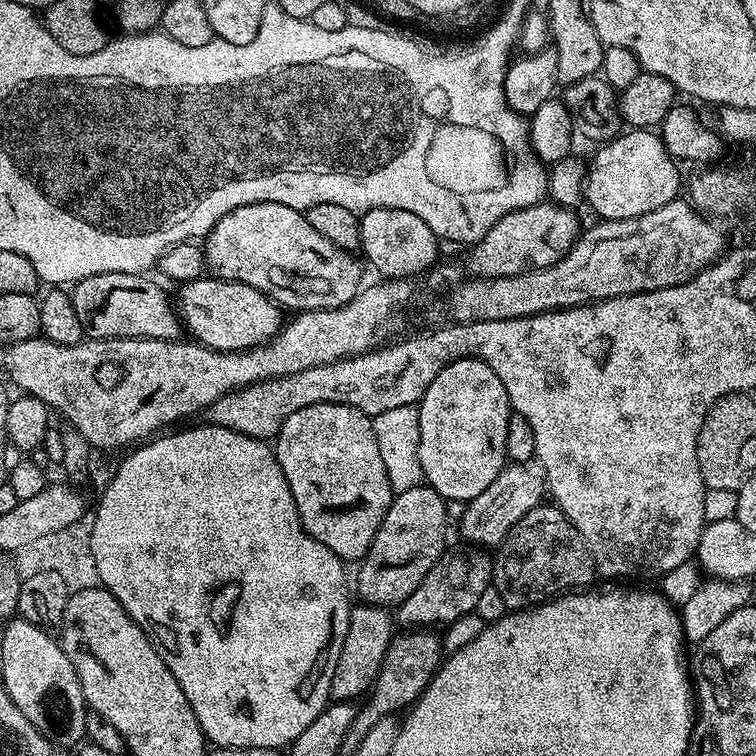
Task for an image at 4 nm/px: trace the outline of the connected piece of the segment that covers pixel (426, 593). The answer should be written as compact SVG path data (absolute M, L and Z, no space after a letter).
M468 546L465 549L465 552L445 551L444 555L438 558L438 562L434 562L434 566L430 566L430 574L426 574L426 578L422 578L422 582L418 582L414 594L407 596L398 605L394 612L394 620L401 629L424 630L429 626L436 626L432 624L452 624L455 620L460 620L463 616L470 615L475 610L476 603L487 592L490 592L494 567L493 557L487 551L481 550L476 546Z

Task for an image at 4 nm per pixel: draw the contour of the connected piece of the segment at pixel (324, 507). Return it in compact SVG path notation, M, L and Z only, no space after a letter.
M315 404L306 406L306 410L294 410L294 414L282 422L282 430L274 438L274 451L278 466L282 466L282 474L286 474L290 494L294 494L305 530L339 560L363 560L374 542L374 534L378 534L378 526L382 526L382 518L386 518L386 510L391 506L394 495L390 478L386 478L386 465L378 451L373 417L345 404Z

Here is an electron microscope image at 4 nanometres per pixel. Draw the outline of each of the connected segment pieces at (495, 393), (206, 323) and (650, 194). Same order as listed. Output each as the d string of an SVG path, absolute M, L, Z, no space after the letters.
M455 360L442 370L438 378L430 382L426 394L419 402L418 418L418 462L422 462L422 474L428 487L445 502L461 500L467 502L478 498L494 478L506 466L506 430L510 405L508 395L494 370L481 360Z
M201 278L189 280L183 285L178 300L178 315L183 327L192 331L191 339L206 348L214 348L218 352L242 352L245 348L256 348L259 344L267 344L280 333L282 327L282 309L271 296L265 292L254 290L254 286L240 284L236 280L219 278Z
M634 128L601 143L587 165L584 178L584 198L587 207L597 212L600 220L625 220L650 214L682 192L680 168L666 150L663 139L655 131Z

